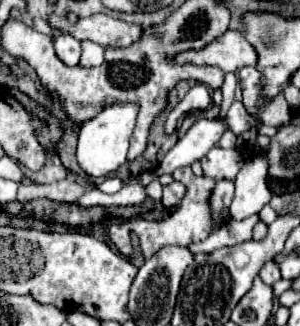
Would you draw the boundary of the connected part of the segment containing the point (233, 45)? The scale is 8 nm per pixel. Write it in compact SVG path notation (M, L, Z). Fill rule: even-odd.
M228 29L210 45L176 53L170 61L176 65L216 65L222 71L236 71L246 65L256 65L256 51L240 31Z

